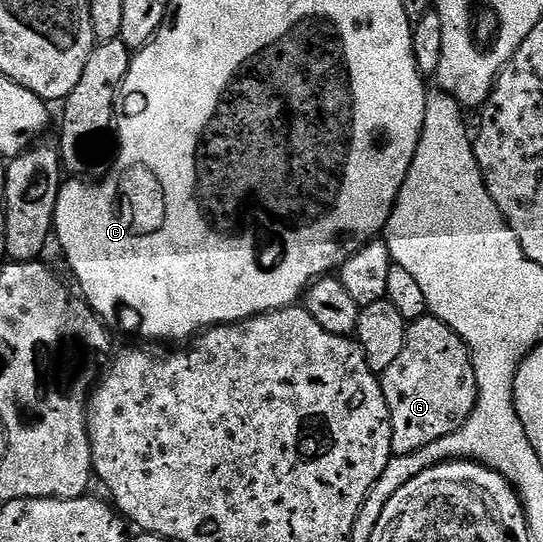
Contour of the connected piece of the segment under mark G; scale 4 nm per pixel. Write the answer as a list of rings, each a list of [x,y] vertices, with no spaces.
[[[426,316],[408,323],[403,352],[380,375],[381,391],[389,409],[391,420],[391,444],[394,455],[410,454],[432,442],[448,439],[464,426],[477,406],[477,381],[473,371],[473,359],[465,341],[451,327],[438,318]]]

